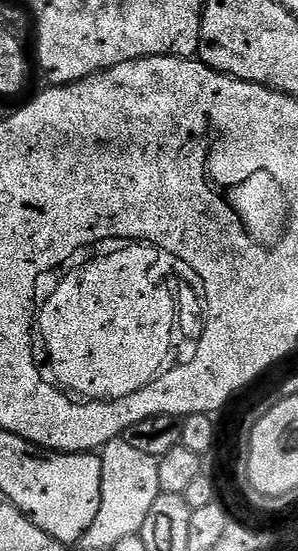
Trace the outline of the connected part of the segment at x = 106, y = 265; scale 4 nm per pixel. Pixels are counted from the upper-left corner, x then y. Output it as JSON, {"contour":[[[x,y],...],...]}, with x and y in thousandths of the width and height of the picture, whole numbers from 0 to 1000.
{"contour":[[[436,450],[436,457],[396,457],[396,465],[369,465],[369,472],[329,472],[329,479],[302,479],[302,486],[248,494],[248,501],[235,501],[235,508],[195,523],[195,537],[154,552],[141,595],[154,595],[154,617],[168,617],[181,675],[195,675],[195,690],[208,690],[208,697],[154,697],[154,704],[168,704],[168,711],[195,711],[221,733],[248,733],[248,740],[315,740],[315,733],[409,733],[409,726],[436,726],[436,719],[463,719],[463,711],[517,704],[517,697],[490,697],[490,690],[530,675],[557,624],[570,624],[570,530],[557,530],[557,515],[530,515],[530,508],[517,508],[517,479],[530,479],[530,457],[490,457],[490,450]]]}

